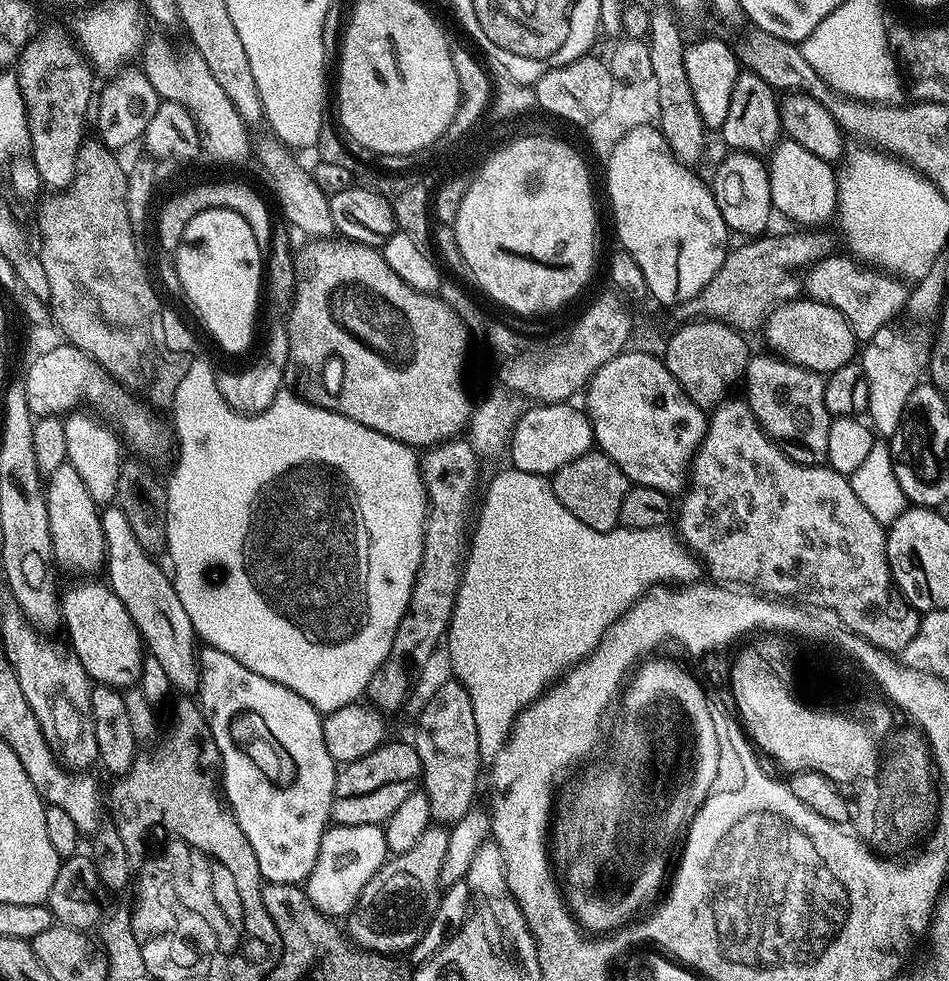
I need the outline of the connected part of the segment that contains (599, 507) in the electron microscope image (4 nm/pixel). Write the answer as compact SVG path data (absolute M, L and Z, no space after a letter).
M589 450L574 458L574 462L566 462L566 466L553 472L550 479L558 502L562 502L562 506L566 506L566 510L570 510L578 522L586 522L590 530L609 532L620 524L622 498L626 498L630 481L626 474L622 474L620 467L603 452Z

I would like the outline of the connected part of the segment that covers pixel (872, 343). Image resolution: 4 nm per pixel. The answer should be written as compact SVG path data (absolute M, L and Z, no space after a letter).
M912 324L909 328L896 327L889 326L878 330L878 334L874 334L874 338L870 338L863 345L858 356L858 363L864 372L868 387L866 416L871 427L879 435L881 432L884 435L881 437L884 438L890 438L894 430L898 430L906 398L910 398L910 394L925 379L930 355L929 337L924 337L924 332L918 325Z

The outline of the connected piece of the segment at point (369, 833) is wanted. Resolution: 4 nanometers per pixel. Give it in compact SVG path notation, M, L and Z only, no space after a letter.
M355 824L349 828L329 827L320 843L314 870L306 881L308 901L325 916L347 917L358 902L366 882L374 878L374 874L384 865L389 856L386 834L379 824Z

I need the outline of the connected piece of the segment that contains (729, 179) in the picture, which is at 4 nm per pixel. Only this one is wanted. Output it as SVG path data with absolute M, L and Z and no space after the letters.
M727 153L729 156L716 168L710 179L710 187L718 202L718 210L722 210L722 218L733 233L741 232L741 237L755 238L765 231L768 219L774 216L772 199L770 198L770 178L768 165L757 153Z

